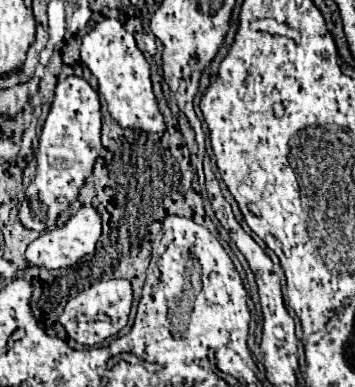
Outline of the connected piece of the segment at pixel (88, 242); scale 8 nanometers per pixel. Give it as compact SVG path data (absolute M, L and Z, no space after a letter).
M82 206L76 216L72 216L62 228L56 228L48 234L40 234L24 252L24 260L30 266L40 266L40 268L70 268L74 266L82 256L94 252L96 240L102 234L102 220L98 212L92 206Z

